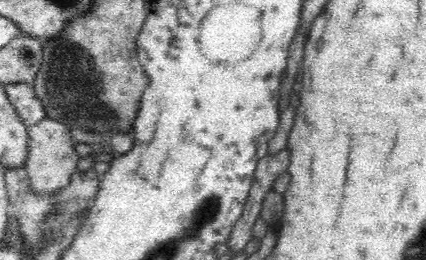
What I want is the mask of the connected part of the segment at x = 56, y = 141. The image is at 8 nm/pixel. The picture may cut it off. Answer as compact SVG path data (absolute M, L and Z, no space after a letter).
M46 115L37 122L37 125L29 126L27 131L30 139L30 153L26 162L26 173L33 190L37 193L55 193L69 185L80 160L75 151L76 144L73 142L71 130L61 121Z

